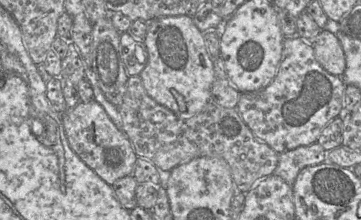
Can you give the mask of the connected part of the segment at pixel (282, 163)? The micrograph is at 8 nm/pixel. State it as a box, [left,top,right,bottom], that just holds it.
[274,142,327,186]

